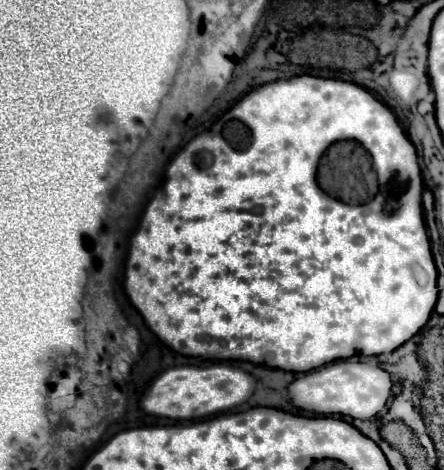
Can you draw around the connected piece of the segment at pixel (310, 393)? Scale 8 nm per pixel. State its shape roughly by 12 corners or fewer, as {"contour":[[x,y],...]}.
{"contour":[[356,355],[288,385],[294,407],[370,419],[392,381]]}

